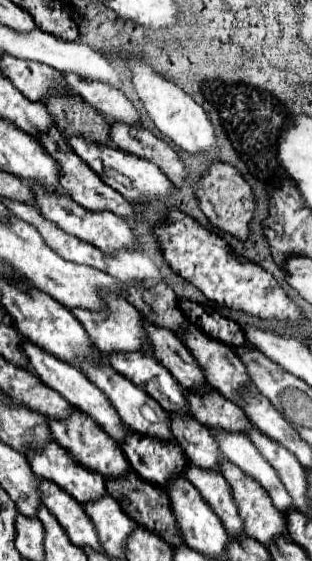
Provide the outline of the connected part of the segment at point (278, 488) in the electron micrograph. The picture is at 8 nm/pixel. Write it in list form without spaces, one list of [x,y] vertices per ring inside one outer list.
[[[214,430],[214,438],[220,446],[220,452],[228,462],[238,466],[244,474],[254,478],[272,498],[274,506],[282,514],[290,514],[294,510],[292,498],[288,490],[284,490],[284,484],[280,482],[280,476],[276,470],[266,462],[266,458],[256,450],[252,440],[244,434],[236,432],[224,432],[224,430]]]

